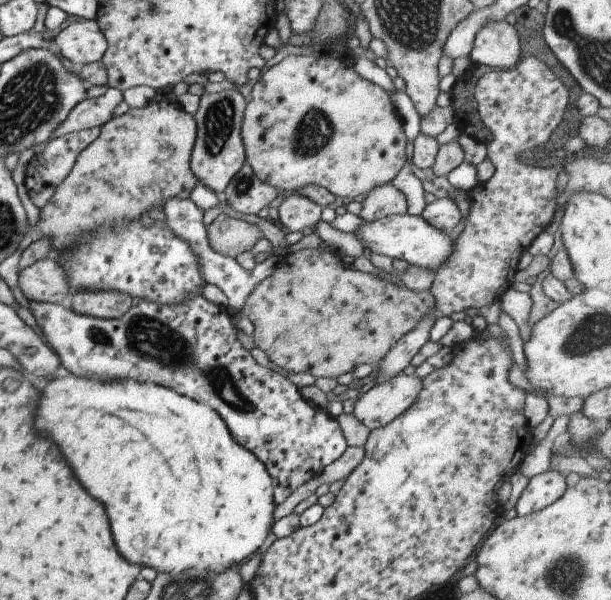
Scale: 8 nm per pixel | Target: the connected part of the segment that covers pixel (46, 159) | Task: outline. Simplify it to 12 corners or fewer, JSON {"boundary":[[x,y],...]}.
{"boundary":[[100,127],[70,132],[37,150],[25,174],[38,210],[75,167]]}

